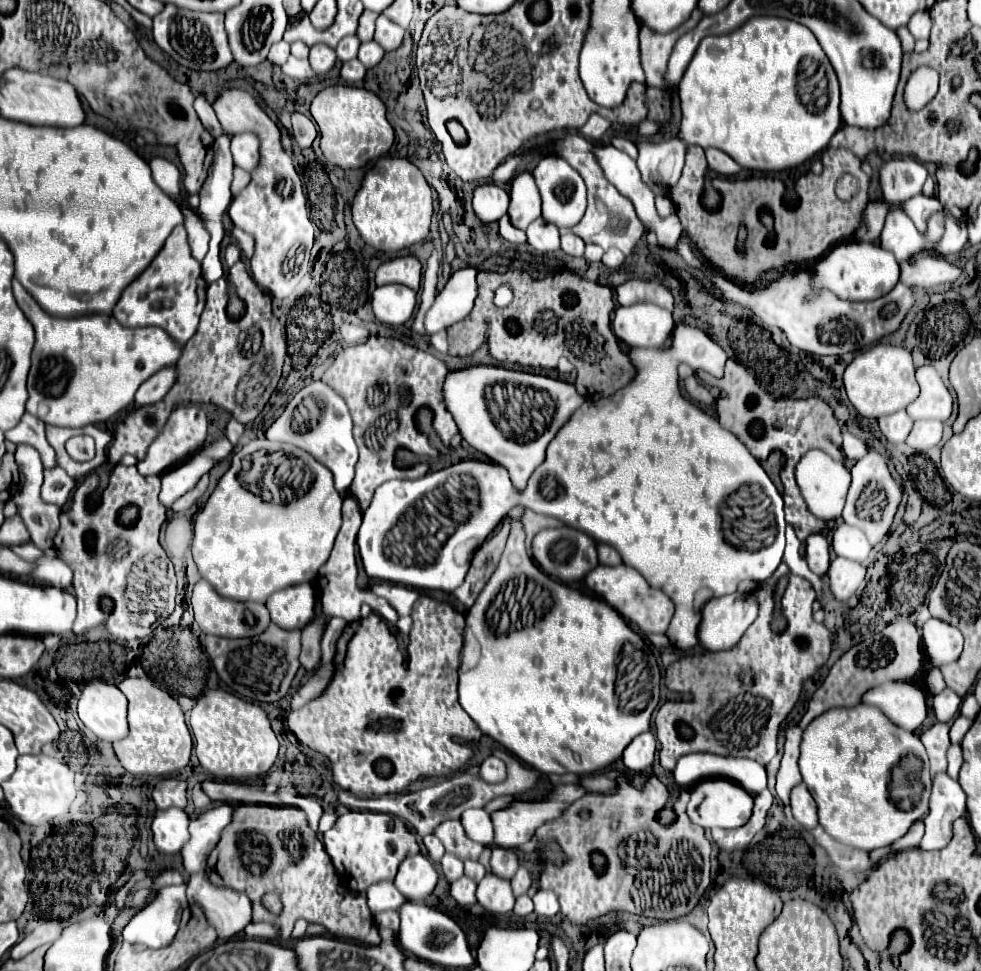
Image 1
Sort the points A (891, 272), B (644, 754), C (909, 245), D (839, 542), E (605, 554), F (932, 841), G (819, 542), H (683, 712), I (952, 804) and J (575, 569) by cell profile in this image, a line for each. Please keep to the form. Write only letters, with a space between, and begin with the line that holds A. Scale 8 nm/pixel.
A
B
C
D
E
F I
G
H
J

